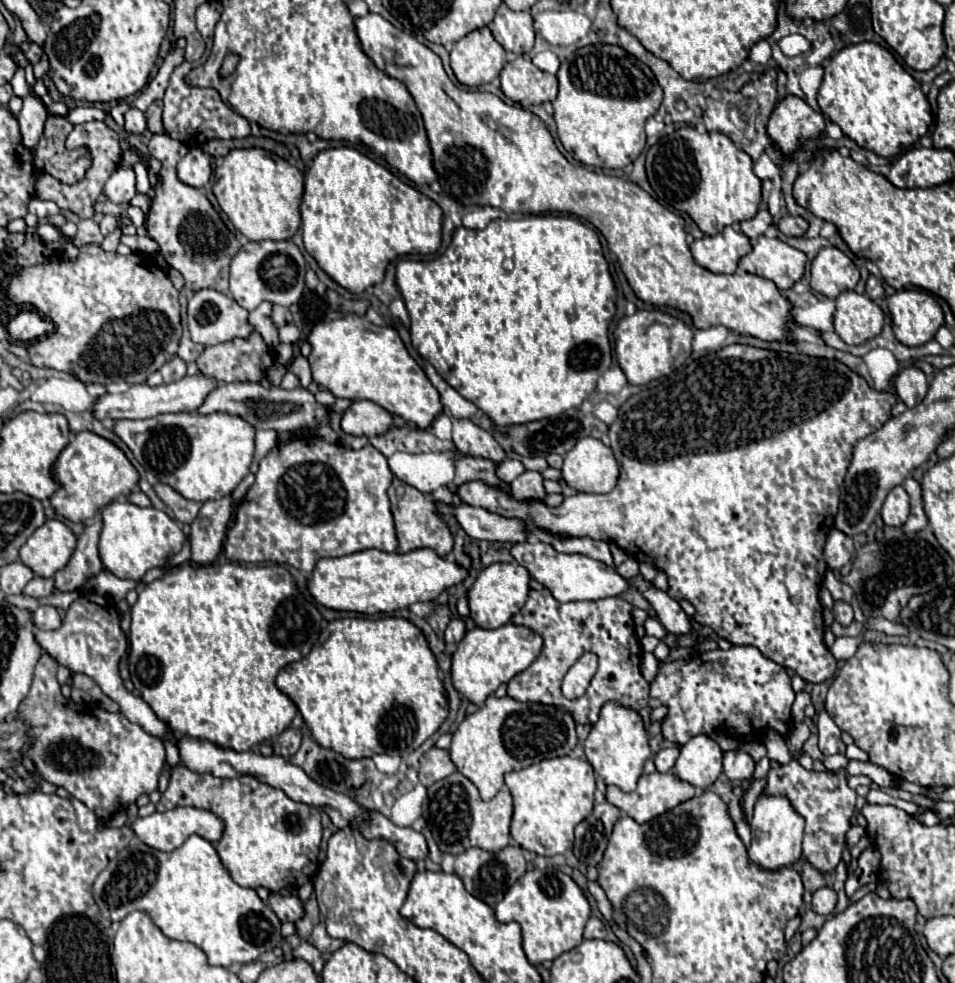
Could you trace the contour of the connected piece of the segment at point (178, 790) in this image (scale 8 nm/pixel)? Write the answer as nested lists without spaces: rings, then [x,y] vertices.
[[[176,765],[170,775],[170,785],[162,793],[160,803],[156,805],[158,811],[168,811],[174,807],[192,805],[196,809],[206,809],[220,817],[224,821],[224,833],[222,839],[216,843],[218,857],[222,865],[228,869],[230,877],[250,889],[264,887],[272,893],[278,893],[286,887],[300,887],[306,881],[312,881],[312,877],[318,871],[318,851],[322,841],[322,825],[320,825],[320,813],[316,807],[310,807],[306,803],[292,801],[282,789],[274,789],[256,777],[236,777],[236,779],[220,779],[212,773],[194,773],[186,769],[186,765]]]

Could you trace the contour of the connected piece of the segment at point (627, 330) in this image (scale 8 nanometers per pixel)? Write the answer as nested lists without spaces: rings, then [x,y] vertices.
[[[662,309],[636,311],[632,317],[620,319],[614,329],[616,359],[630,385],[646,385],[678,369],[688,359],[688,355],[692,353],[692,337],[694,331],[690,325]]]

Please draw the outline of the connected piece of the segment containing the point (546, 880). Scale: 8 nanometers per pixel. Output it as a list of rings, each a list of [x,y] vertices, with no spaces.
[[[556,869],[526,871],[496,905],[496,919],[500,923],[516,921],[522,927],[522,947],[532,965],[554,961],[558,955],[578,947],[588,917],[590,905],[580,887]]]

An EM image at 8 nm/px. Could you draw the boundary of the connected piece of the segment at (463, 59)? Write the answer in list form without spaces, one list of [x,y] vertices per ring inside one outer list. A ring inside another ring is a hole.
[[[488,27],[476,29],[454,43],[450,65],[456,79],[468,87],[480,87],[496,79],[506,63],[504,47],[492,37]]]

